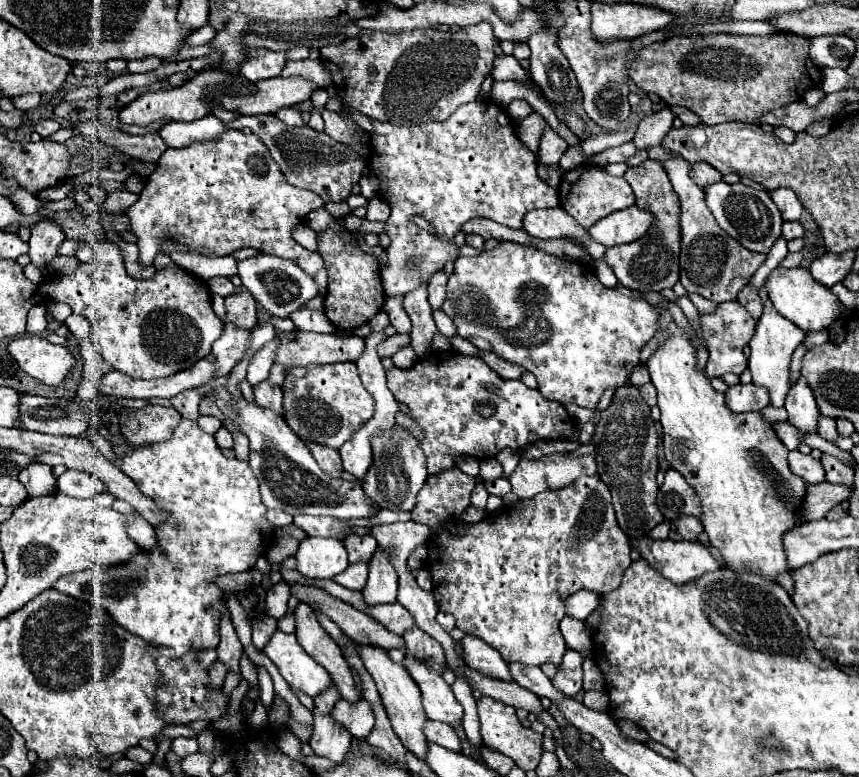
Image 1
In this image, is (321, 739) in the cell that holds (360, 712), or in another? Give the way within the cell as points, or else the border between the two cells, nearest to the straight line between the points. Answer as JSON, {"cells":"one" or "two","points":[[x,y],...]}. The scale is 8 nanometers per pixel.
{"cells":"two","points":[[341,699],[336,702],[336,705],[330,712],[330,716],[333,718],[333,721],[337,722],[337,725],[348,730],[353,737]]}

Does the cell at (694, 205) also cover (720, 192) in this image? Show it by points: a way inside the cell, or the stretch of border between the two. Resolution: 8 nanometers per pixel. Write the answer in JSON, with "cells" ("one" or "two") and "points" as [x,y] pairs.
{"cells":"two","points":[[704,189],[706,204],[714,218],[716,218],[716,222],[732,238],[740,242],[745,249],[767,254]]}

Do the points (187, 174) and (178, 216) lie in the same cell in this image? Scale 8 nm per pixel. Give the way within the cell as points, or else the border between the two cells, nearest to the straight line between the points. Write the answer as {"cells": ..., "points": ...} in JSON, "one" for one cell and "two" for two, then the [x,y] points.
{"cells":"one","points":[[186,195]]}

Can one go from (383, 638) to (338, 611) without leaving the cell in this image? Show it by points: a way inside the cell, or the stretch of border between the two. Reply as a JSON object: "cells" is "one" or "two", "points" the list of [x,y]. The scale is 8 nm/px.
{"cells":"one","points":[[363,618]]}

